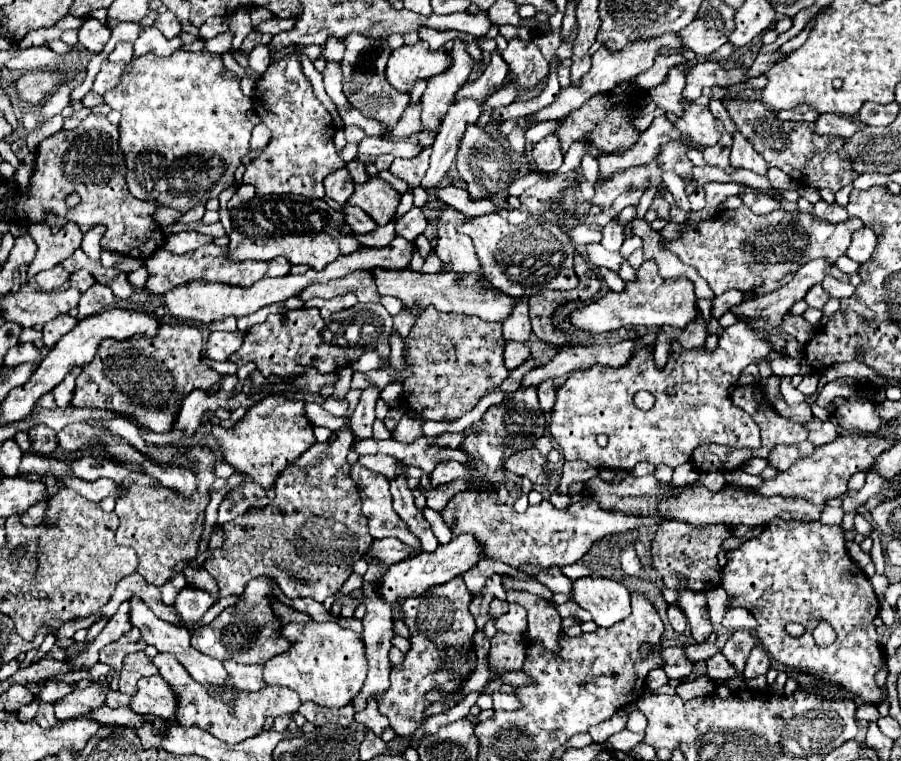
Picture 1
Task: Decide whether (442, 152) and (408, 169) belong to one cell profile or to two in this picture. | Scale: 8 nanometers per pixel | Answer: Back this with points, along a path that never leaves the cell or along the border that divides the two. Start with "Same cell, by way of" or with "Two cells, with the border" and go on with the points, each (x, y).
Two cells, with the border (420, 186), (421, 182), (423, 181), (423, 178), (425, 177), (426, 171), (429, 169), (430, 166), (430, 157), (432, 151), (429, 149)

